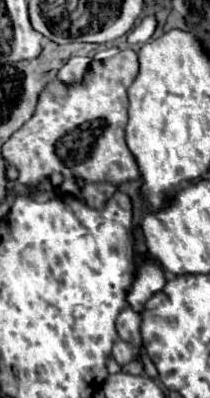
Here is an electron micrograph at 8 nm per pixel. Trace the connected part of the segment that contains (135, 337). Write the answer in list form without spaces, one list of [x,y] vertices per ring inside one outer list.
[[[125,307],[125,309],[119,313],[119,319],[117,319],[119,337],[121,337],[123,341],[129,341],[129,343],[141,343],[139,323],[141,323],[139,313],[133,311],[131,307]]]

